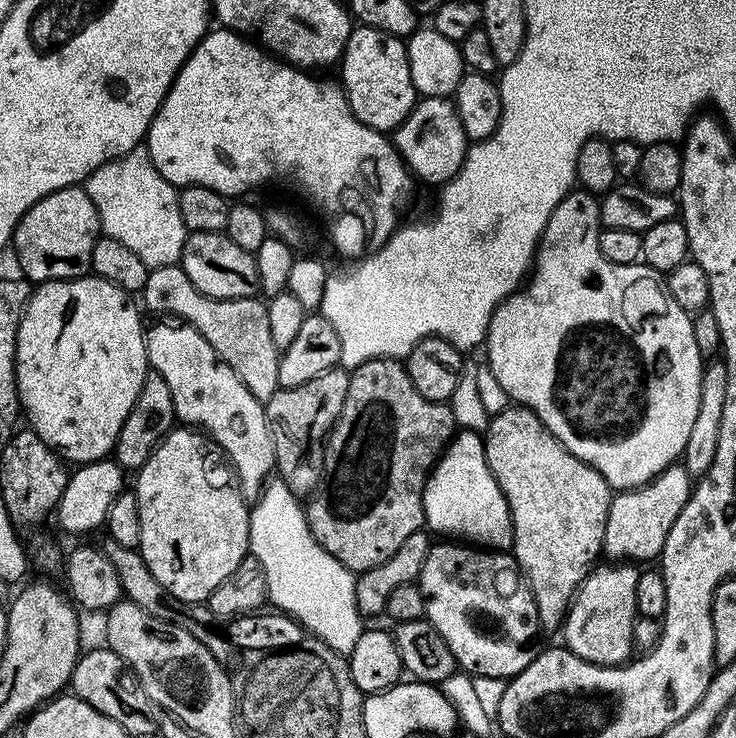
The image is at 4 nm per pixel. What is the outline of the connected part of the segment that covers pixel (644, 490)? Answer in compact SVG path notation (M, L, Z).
M677 462L640 488L617 491L608 507L603 555L612 562L655 561L664 551L670 526L674 526L678 514L682 514L686 502L692 497L693 487L693 477L686 474L683 463Z

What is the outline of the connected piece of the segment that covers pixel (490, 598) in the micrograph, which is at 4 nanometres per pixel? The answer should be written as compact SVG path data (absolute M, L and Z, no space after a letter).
M436 542L433 543L430 554L426 558L426 563L422 565L422 574L418 581L424 599L424 614L426 619L434 626L434 630L438 630L438 634L446 642L446 646L450 646L450 650L454 654L459 671L462 673L469 672L472 676L485 676L488 680L507 681L509 678L519 674L522 670L526 670L526 666L530 666L530 662L536 657L538 645L536 645L536 635L541 635L542 629L538 622L538 610L536 603L532 597L532 591L524 578L515 559L507 551L504 550L481 550L476 546L469 546L464 542Z

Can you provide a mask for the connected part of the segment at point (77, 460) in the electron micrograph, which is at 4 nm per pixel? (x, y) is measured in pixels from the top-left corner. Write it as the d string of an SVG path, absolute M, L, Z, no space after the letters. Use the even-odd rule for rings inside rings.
M95 274L79 276L76 280L47 280L44 284L39 285L33 291L32 297L28 299L14 349L14 355L16 355L14 375L20 395L20 406L26 420L28 416L29 422L32 423L29 424L31 431L37 432L51 448L60 453L65 461L71 462L73 465L93 464L96 460L105 459L115 449L118 430L122 430L122 422L126 422L126 414L130 414L130 410L142 390L142 382L150 371L148 348L144 344L146 324L140 321L141 309L138 304L138 309L136 309L136 304L132 300L135 299L129 293L100 279Z

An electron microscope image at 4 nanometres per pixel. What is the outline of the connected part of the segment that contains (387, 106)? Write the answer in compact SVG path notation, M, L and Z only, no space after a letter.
M353 27L344 47L344 55L338 61L339 68L339 79L353 114L378 132L391 133L416 105L418 93L410 78L408 46L401 37L392 36L377 28Z

